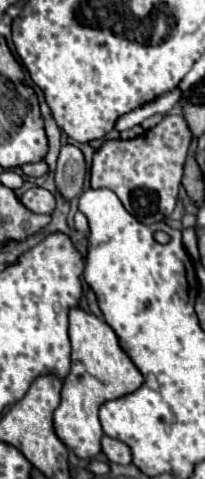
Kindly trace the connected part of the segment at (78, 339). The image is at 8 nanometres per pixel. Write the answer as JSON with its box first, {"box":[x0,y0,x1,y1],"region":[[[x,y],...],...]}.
{"box":[54,308,144,458],"region":[[[70,308],[69,338],[71,343],[70,374],[62,386],[62,400],[54,412],[54,424],[58,438],[78,456],[78,458],[92,458],[100,452],[100,438],[102,426],[98,422],[98,408],[106,400],[120,398],[128,392],[134,392],[142,382],[144,376],[120,346],[116,332],[94,314],[82,308]]]}

